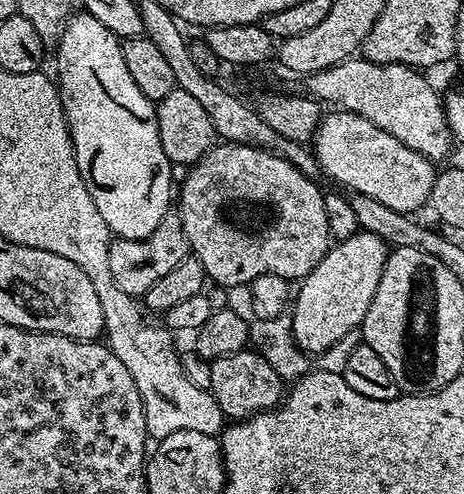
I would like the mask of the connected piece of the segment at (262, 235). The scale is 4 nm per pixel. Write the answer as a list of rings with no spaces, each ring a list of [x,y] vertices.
[[[217,143],[203,158],[195,165],[186,170],[187,178],[183,181],[183,186],[177,189],[177,216],[183,225],[183,230],[187,236],[187,243],[190,252],[201,263],[206,276],[210,278],[216,286],[230,287],[232,285],[250,286],[251,282],[261,275],[281,276],[288,283],[298,282],[300,279],[307,277],[317,263],[327,254],[328,249],[333,244],[333,238],[329,231],[329,219],[325,219],[325,193],[319,190],[314,180],[308,178],[305,174],[287,161],[286,158],[277,152],[269,149],[258,149],[252,145],[237,145],[228,143]]]

